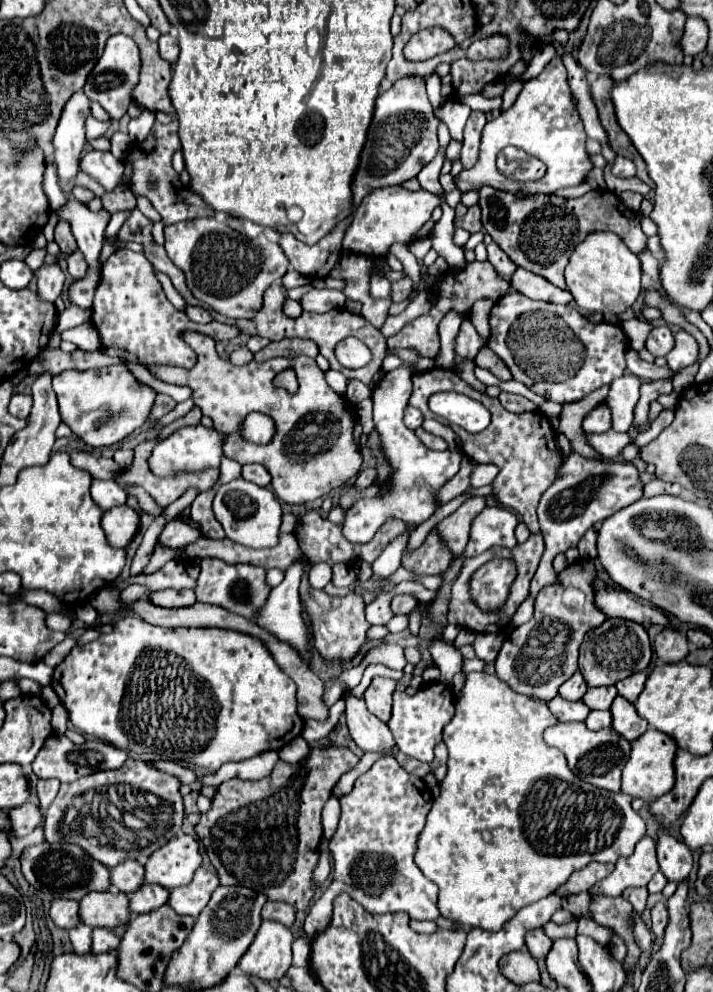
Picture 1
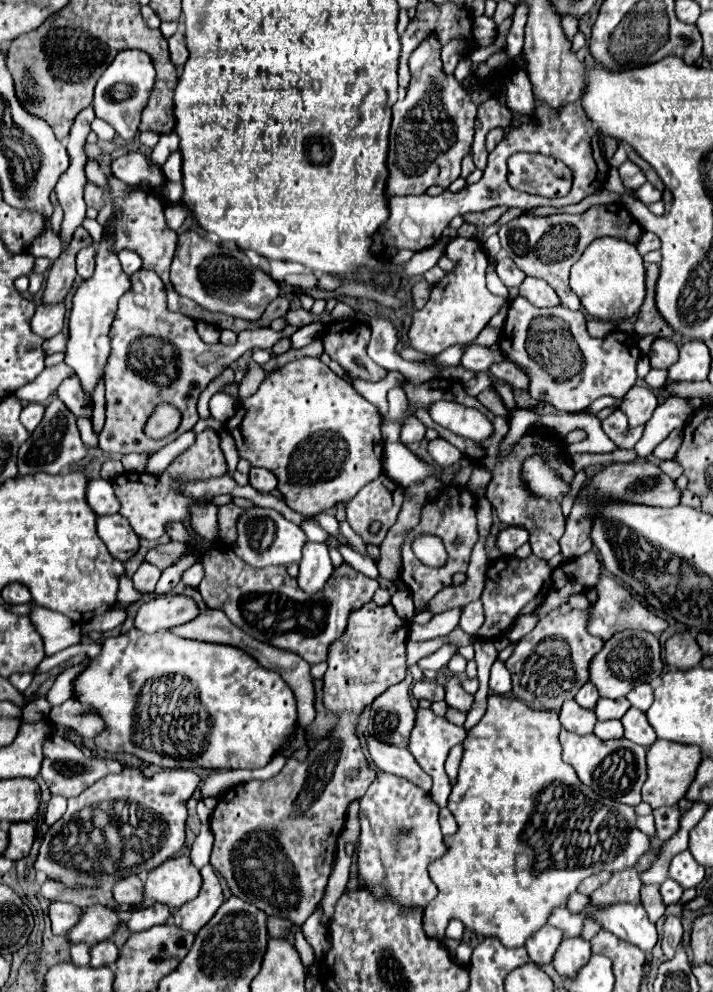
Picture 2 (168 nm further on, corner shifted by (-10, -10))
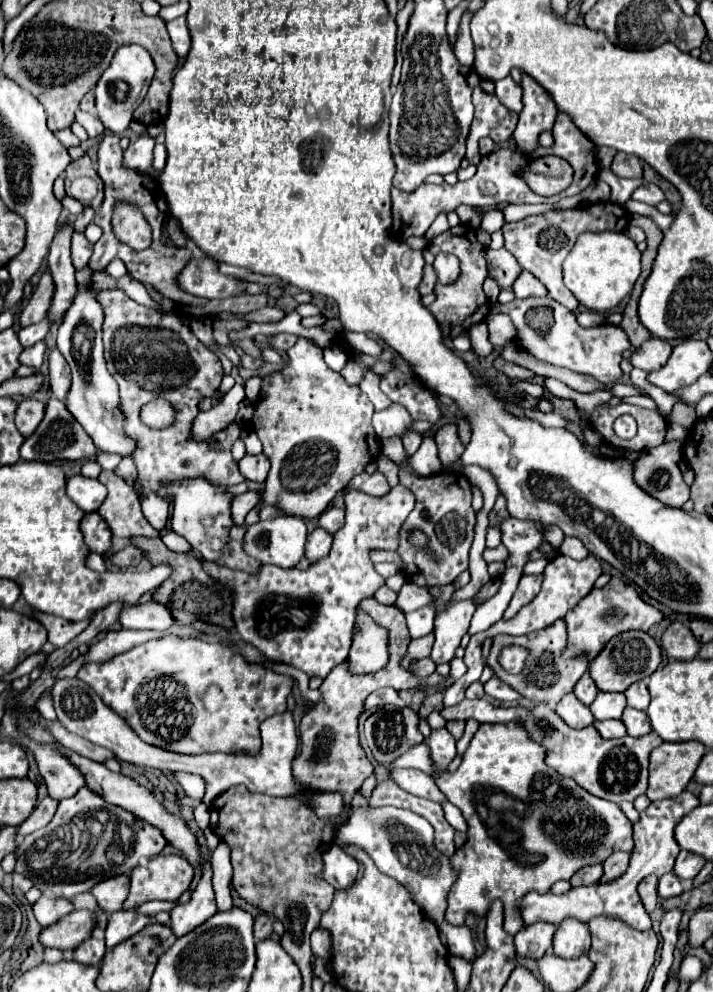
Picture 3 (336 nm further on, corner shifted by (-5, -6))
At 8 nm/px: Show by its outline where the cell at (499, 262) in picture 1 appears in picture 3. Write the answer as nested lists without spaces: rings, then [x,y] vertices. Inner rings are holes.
[[[486,248],[484,256],[486,256],[486,264],[488,264],[488,274],[498,282],[500,288],[510,288],[514,284],[516,276],[520,276],[520,272],[522,272],[516,258],[506,248],[500,248],[500,250]]]

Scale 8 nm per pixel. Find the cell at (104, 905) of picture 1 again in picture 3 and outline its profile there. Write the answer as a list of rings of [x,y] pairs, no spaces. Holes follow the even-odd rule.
[[[74,910],[56,924],[42,928],[40,944],[44,948],[58,948],[58,950],[74,950],[82,944],[96,926],[96,914],[90,910]]]

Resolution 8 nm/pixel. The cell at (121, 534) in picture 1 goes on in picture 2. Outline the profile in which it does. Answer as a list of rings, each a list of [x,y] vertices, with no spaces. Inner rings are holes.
[[[119,514],[97,518],[97,534],[121,562],[127,562],[139,550],[139,536],[133,532],[129,520]]]

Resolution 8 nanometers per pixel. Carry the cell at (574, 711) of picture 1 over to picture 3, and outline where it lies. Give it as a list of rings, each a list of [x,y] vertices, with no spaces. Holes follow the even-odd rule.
[[[574,694],[564,696],[556,706],[558,716],[572,728],[586,728],[594,722],[594,716],[588,706],[584,706]]]

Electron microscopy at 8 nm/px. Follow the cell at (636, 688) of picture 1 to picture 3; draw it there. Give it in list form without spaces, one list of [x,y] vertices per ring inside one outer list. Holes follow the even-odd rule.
[[[646,680],[634,682],[624,694],[626,694],[626,698],[628,698],[628,706],[630,706],[630,708],[646,710],[648,704],[650,704],[650,694],[648,694],[648,688],[646,688]]]

